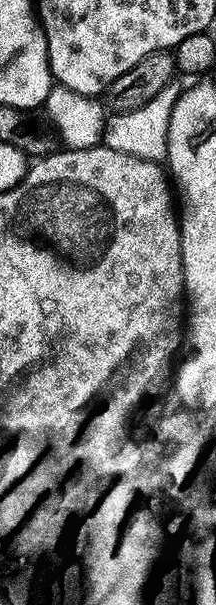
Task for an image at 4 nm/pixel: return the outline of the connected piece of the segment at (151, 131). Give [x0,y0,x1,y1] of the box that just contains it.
[44,86,178,162]

